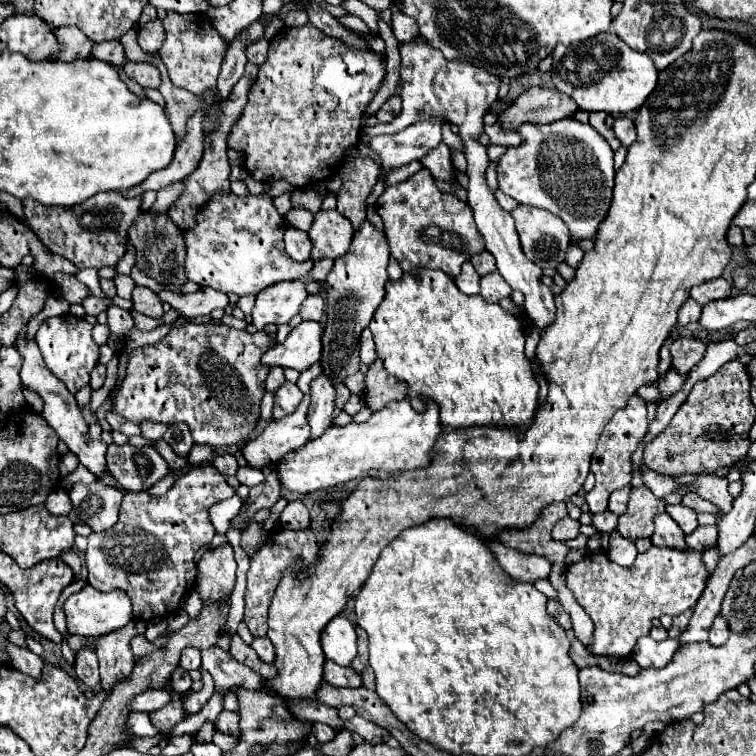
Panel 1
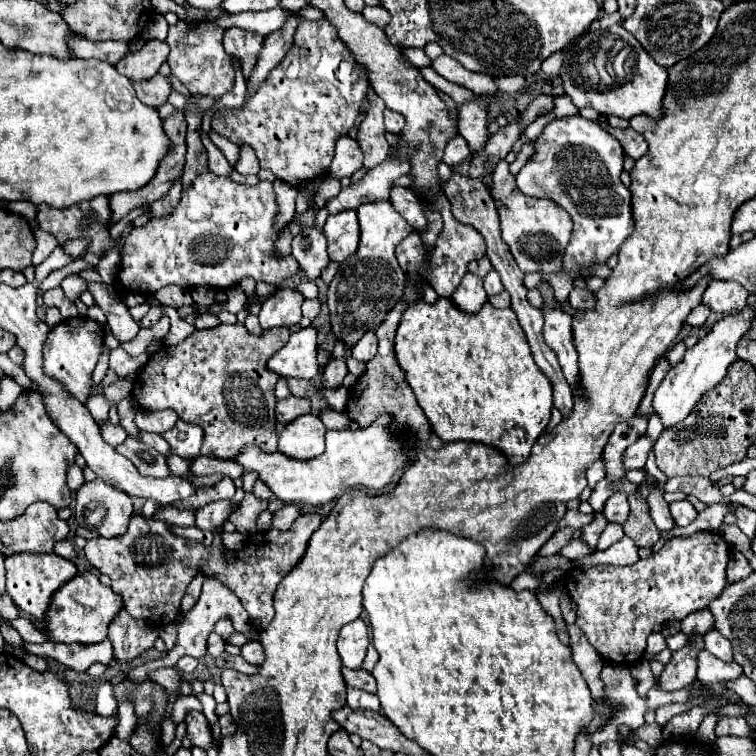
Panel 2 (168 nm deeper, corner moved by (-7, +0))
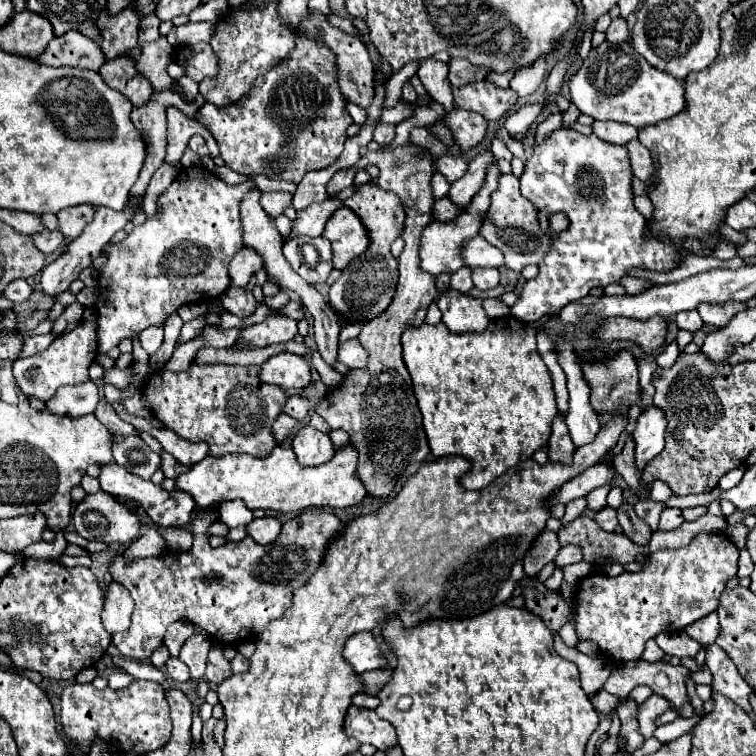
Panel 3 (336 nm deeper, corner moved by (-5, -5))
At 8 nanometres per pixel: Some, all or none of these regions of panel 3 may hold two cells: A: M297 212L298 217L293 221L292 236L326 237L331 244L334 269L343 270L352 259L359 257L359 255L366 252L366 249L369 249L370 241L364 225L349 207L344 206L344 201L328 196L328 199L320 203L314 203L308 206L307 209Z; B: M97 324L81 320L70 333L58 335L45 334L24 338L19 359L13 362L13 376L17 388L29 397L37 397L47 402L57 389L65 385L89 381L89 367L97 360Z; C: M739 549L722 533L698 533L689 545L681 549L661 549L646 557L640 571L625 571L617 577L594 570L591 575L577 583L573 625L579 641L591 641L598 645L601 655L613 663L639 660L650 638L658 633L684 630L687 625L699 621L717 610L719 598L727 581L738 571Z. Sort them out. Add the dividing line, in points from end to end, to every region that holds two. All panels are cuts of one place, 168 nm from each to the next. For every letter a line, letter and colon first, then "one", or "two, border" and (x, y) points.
A: two, border (344, 206), (339, 208), (325, 222), (321, 232), (322, 235)
B: two, border (55, 338), (40, 351), (19, 358)
C: one

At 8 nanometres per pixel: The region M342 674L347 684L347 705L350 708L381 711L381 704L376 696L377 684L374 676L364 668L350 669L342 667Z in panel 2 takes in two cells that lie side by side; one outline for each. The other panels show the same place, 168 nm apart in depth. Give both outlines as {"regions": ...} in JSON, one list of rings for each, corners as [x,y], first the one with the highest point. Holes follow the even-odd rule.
{"regions":[[[[342,667],[342,674],[347,687],[357,688],[370,693],[377,692],[374,676],[370,672],[366,672],[364,668],[350,669]]],[[[347,687],[347,705],[350,708],[381,711],[381,704],[375,693]]]]}

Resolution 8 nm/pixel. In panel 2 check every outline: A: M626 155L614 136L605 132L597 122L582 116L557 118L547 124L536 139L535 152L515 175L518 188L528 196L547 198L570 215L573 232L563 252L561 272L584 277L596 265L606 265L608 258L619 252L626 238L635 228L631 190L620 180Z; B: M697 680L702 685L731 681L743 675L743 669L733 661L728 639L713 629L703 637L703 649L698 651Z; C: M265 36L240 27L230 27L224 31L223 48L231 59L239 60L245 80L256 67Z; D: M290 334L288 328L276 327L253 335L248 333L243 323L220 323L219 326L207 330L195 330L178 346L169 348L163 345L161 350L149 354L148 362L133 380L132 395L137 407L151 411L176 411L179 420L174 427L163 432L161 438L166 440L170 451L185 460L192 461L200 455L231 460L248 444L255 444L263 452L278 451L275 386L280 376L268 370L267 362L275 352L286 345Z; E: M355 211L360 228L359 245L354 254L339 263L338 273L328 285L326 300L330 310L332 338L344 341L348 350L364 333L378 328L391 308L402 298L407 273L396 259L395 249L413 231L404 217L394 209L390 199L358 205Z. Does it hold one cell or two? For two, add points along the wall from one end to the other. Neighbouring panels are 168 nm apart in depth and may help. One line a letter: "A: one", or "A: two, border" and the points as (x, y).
A: one
B: two, border (703, 649), (723, 661), (732, 661)
C: one
D: two, border (179, 419), (196, 423), (202, 429), (201, 454)
E: one

